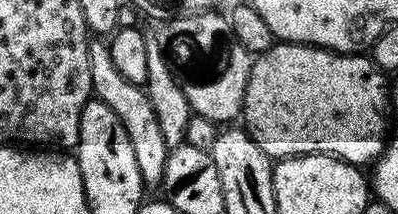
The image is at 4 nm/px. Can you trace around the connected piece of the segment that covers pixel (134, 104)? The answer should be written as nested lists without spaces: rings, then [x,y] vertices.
[[[101,40],[90,41],[89,59],[91,60],[91,84],[96,101],[107,104],[115,116],[119,116],[119,124],[127,128],[127,136],[131,139],[131,149],[135,152],[135,161],[139,164],[139,172],[146,187],[160,187],[163,168],[167,164],[170,146],[163,140],[163,132],[159,128],[159,120],[155,116],[155,108],[151,108],[151,100],[145,95],[144,89],[131,80],[126,80],[111,61],[108,45]]]

